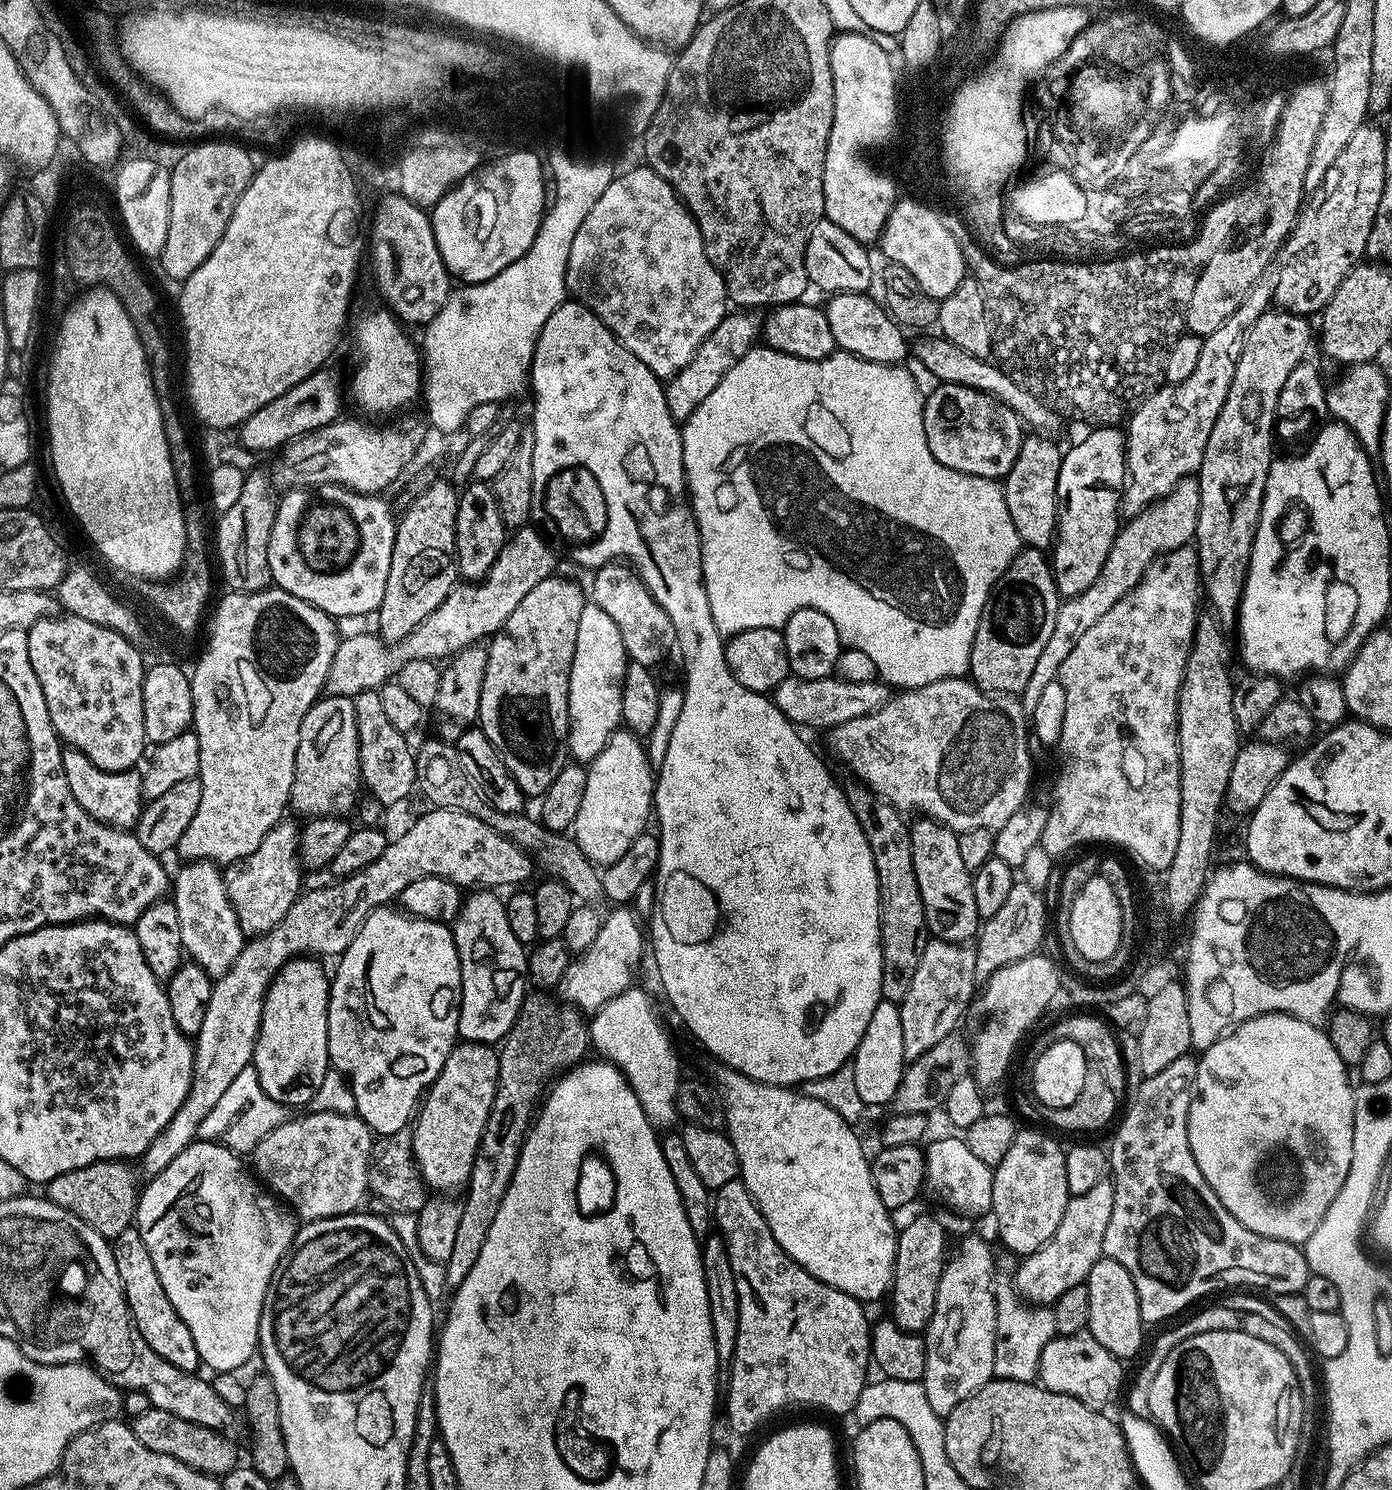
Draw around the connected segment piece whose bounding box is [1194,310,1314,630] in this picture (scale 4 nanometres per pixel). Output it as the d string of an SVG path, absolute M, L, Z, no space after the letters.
M1269 310L1262 314L1262 318L1258 318L1258 322L1254 322L1254 326L1250 326L1248 335L1244 338L1244 348L1240 351L1240 357L1236 363L1234 370L1234 382L1230 382L1230 394L1226 394L1226 402L1222 402L1222 414L1218 414L1218 422L1214 422L1214 430L1210 430L1210 442L1206 442L1206 450L1202 454L1202 462L1200 463L1200 471L1198 479L1200 482L1200 509L1198 510L1198 526L1196 527L1196 535L1194 537L1194 547L1198 558L1200 559L1200 579L1202 581L1202 592L1206 597L1206 604L1210 607L1211 615L1215 616L1216 621L1221 628L1225 630L1235 629L1238 624L1240 614L1240 599L1244 593L1244 583L1246 582L1246 574L1248 573L1248 563L1250 562L1250 554L1254 546L1254 538L1256 537L1256 527L1260 521L1260 507L1264 501L1264 487L1266 486L1266 478L1268 471L1274 459L1272 453L1272 427L1278 424L1276 418L1276 407L1278 406L1278 394L1282 394L1282 386L1286 383L1286 378L1290 374L1290 370L1294 370L1294 366L1305 363L1308 352L1308 343L1313 343L1314 328L1310 325L1309 317L1300 316L1297 312L1286 312L1283 310Z

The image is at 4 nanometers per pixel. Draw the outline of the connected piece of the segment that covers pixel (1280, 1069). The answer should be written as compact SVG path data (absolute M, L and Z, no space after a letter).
M1267 1012L1241 1020L1233 1028L1236 1028L1233 1032L1225 1031L1214 1042L1214 1046L1199 1053L1196 1095L1192 1097L1188 1119L1190 1150L1194 1154L1194 1162L1198 1162L1198 1170L1202 1170L1202 1178L1206 1178L1206 1182L1210 1182L1210 1190L1218 1194L1218 1202L1222 1202L1222 1206L1226 1206L1226 1210L1230 1210L1230 1214L1234 1214L1234 1218L1246 1226L1246 1230L1302 1246L1310 1234L1318 1230L1318 1222L1322 1222L1326 1210L1330 1210L1334 1198L1338 1198L1338 1190L1342 1190L1346 1174L1350 1174L1350 1158L1354 1158L1354 1084L1348 1081L1349 1069L1342 1058L1338 1058L1338 1050L1334 1050L1327 1031L1311 1020L1300 1020L1287 1012Z

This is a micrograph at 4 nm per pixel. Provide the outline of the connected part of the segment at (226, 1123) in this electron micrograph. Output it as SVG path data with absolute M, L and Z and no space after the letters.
M249 1066L242 1070L242 1074L238 1074L238 1078L234 1078L234 1082L230 1082L230 1087L214 1105L214 1110L206 1114L202 1126L198 1126L198 1137L202 1140L215 1140L237 1154L248 1154L258 1146L258 1142L262 1142L262 1138L266 1138L266 1134L283 1124L285 1119L285 1105L274 1102L274 1098L262 1090L255 1068Z

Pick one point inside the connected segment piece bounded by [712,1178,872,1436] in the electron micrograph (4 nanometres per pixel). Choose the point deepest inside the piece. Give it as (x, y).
(799, 1340)

